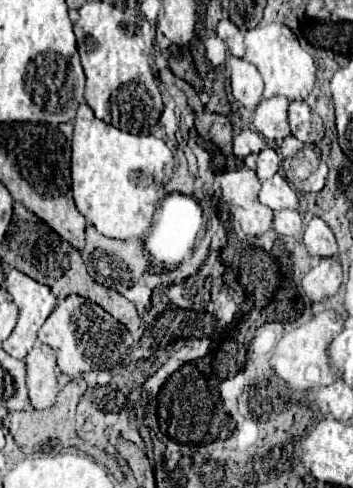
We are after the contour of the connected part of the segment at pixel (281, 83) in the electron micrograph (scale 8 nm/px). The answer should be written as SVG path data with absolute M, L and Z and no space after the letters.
M267 24L257 26L245 34L245 60L257 66L263 76L265 92L263 98L285 96L289 100L307 100L315 86L315 62L313 58L299 46L299 40L285 24Z

